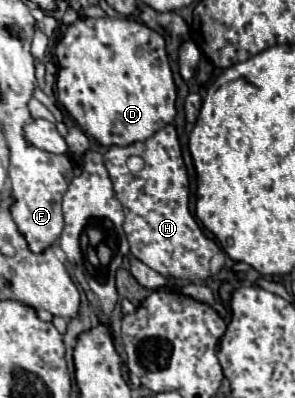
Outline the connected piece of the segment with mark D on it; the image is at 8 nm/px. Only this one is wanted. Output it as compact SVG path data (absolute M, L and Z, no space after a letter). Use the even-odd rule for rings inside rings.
M86 18L68 26L56 46L58 102L72 114L76 124L104 146L128 146L150 138L176 116L176 86L170 72L164 38L136 20Z

